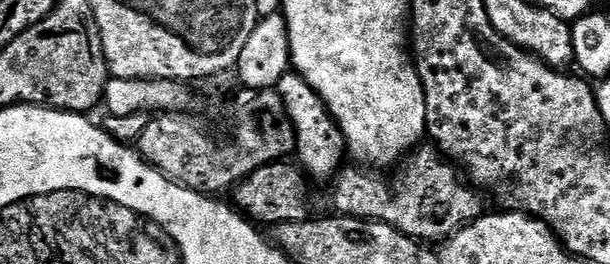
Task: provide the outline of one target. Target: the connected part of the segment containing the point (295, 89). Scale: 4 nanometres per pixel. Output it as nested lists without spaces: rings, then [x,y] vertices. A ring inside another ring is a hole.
[[[297,72],[286,73],[278,81],[276,89],[284,100],[284,108],[288,112],[290,123],[294,125],[296,158],[299,158],[297,161],[300,163],[301,169],[311,179],[333,179],[343,165],[342,157],[347,157],[348,151],[346,138],[326,107],[326,101]]]

